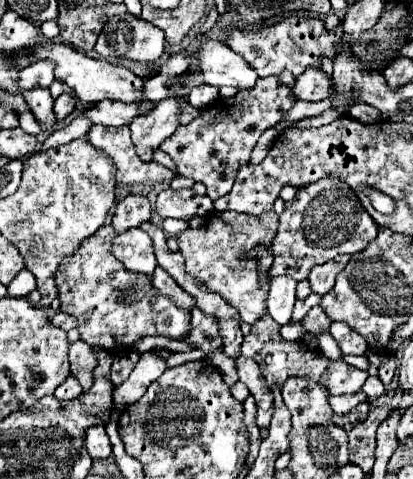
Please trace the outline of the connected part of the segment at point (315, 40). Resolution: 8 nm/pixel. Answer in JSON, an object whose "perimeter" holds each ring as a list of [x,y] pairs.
{"perimeter":[[[289,17],[277,25],[269,25],[257,31],[243,31],[235,27],[229,31],[225,45],[233,49],[237,55],[241,55],[259,77],[277,75],[285,67],[295,77],[299,77],[307,67],[321,67],[319,55],[333,57],[337,39],[337,33],[325,31],[323,19],[319,17]]]}

